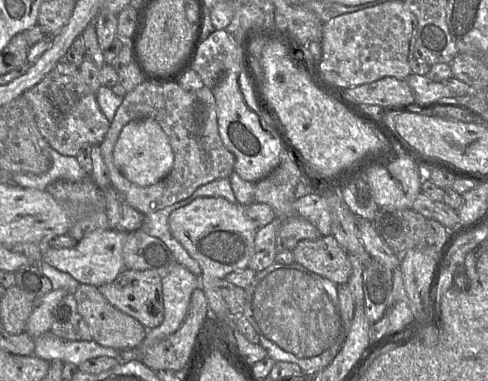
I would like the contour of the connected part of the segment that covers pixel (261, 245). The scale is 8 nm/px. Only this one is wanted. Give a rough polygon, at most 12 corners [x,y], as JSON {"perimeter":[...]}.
{"perimeter":[[280,224],[258,229],[247,268],[260,272],[274,263]]}

